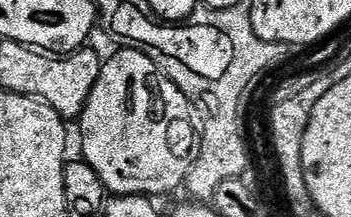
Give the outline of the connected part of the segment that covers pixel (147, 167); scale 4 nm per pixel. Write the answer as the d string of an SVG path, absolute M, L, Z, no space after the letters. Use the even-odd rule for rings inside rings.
M120 47L109 61L107 58L101 64L98 83L94 83L90 91L90 99L84 104L78 124L83 160L98 171L98 179L102 179L109 194L157 199L187 182L188 172L198 152L198 125L192 105L171 76L143 51Z

